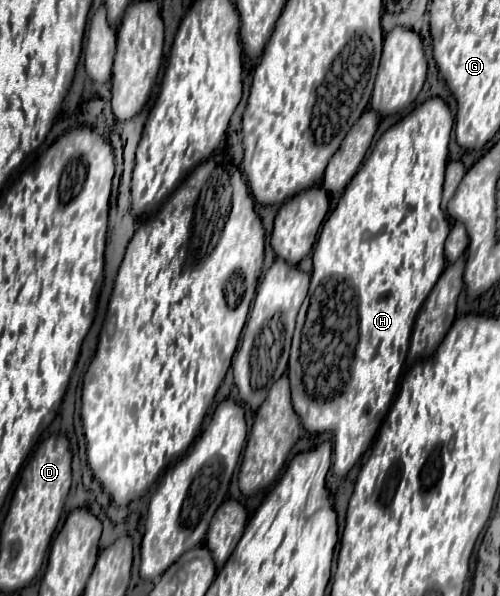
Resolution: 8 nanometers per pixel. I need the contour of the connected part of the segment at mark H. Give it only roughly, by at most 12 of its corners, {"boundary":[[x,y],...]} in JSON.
{"boundary":[[451,111],[387,129],[323,223],[287,369],[345,477],[445,269]]}

